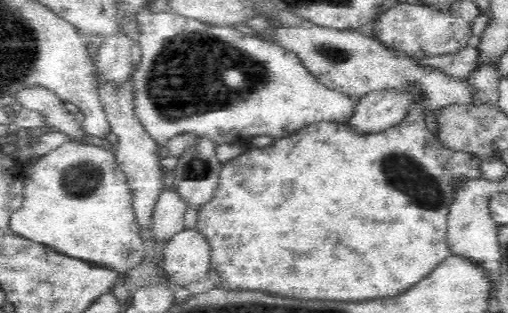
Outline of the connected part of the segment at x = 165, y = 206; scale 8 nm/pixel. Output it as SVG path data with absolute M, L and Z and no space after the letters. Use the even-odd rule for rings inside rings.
M173 188L163 189L155 200L150 215L152 240L165 243L181 233L185 229L186 208L187 205L179 199Z

